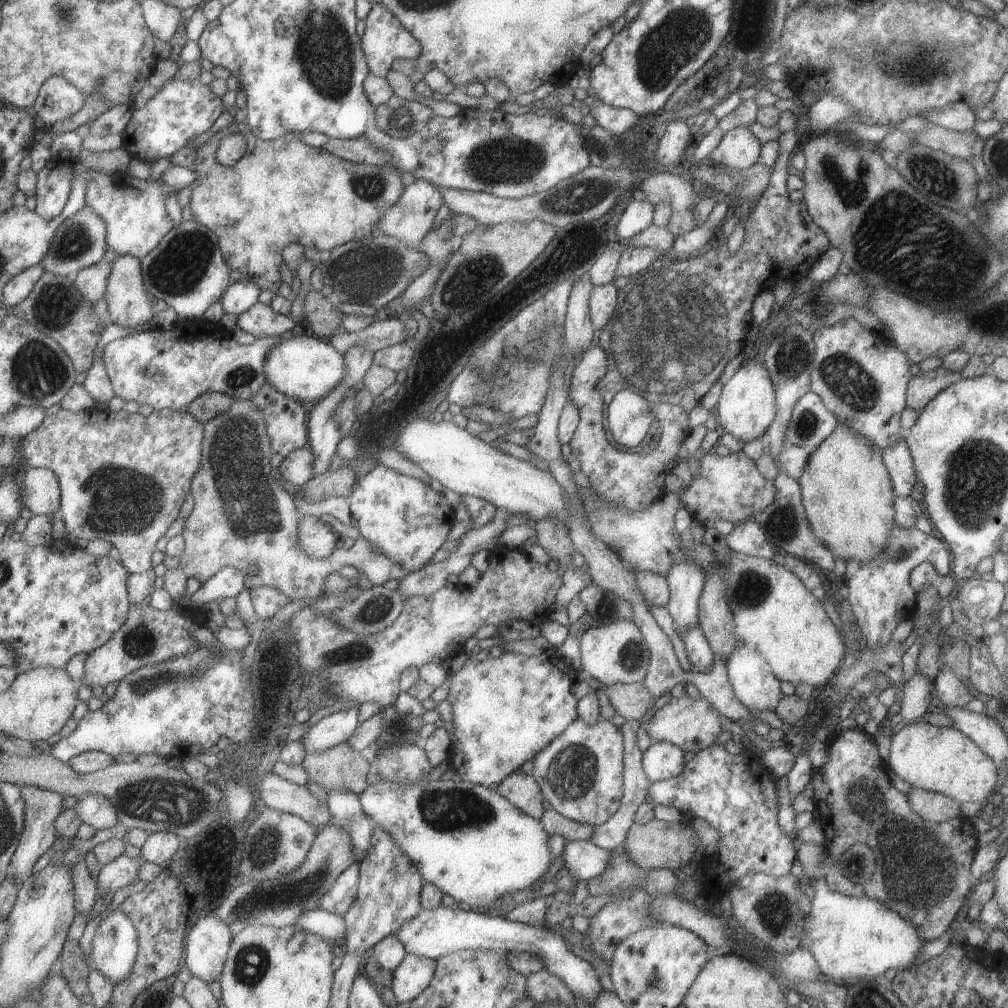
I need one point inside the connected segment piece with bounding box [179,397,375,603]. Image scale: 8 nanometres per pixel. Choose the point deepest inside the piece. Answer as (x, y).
(241, 516)

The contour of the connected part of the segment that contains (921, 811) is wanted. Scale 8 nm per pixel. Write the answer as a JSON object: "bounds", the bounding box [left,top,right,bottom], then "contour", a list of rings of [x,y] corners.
{"bounds":[905,787,962,822],"contour":[[[911,787],[905,795],[911,810],[929,822],[948,822],[951,818],[962,816],[960,804],[943,794]]]}

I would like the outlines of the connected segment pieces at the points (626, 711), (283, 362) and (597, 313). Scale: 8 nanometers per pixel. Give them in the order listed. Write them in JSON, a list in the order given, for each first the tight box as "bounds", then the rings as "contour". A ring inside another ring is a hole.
[{"bounds":[603,683,653,720],"contour":[[[642,683],[608,685],[603,692],[615,713],[625,720],[639,720],[653,704]]]},{"bounds":[263,331,345,403],"contour":[[[299,331],[275,344],[275,348],[265,356],[263,371],[266,382],[288,398],[308,403],[321,400],[339,384],[345,374],[343,356],[326,340],[305,336]]]},{"bounds":[588,283,618,330],"contour":[[[613,283],[595,285],[589,294],[588,310],[592,326],[596,330],[603,326],[614,314],[617,306],[618,289]]]}]

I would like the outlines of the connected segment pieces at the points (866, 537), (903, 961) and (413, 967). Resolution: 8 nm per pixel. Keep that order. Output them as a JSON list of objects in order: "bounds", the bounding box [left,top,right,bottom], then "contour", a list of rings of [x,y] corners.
[{"bounds":[796,424,895,562],"contour":[[[837,424],[831,432],[813,450],[808,450],[809,458],[805,464],[802,476],[796,481],[799,484],[803,509],[811,532],[815,538],[831,552],[833,558],[849,558],[856,562],[869,562],[875,554],[883,553],[883,546],[894,526],[895,499],[891,480],[882,462],[882,450],[877,448],[869,438],[863,438],[857,430],[851,430],[847,424]]]},{"bounds":[799,875,924,984],"contour":[[[819,875],[816,879],[813,879],[812,885],[815,891],[813,894],[813,900],[811,900],[811,910],[809,910],[809,914],[805,914],[805,916],[803,916],[803,926],[801,926],[801,928],[803,928],[803,936],[802,942],[799,946],[804,947],[806,950],[811,952],[811,955],[815,958],[815,962],[817,962],[817,966],[819,966],[819,972],[821,972],[825,979],[830,979],[835,983],[839,982],[846,984],[850,981],[859,979],[875,979],[876,976],[883,975],[883,973],[889,969],[893,969],[897,972],[911,967],[911,962],[915,960],[915,956],[919,954],[919,948],[921,948],[924,943],[924,941],[919,938],[919,934],[915,932],[915,928],[911,922],[903,920],[899,914],[889,910],[889,908],[883,906],[881,902],[867,898],[867,896],[847,896],[847,894],[839,894],[839,892],[829,890],[826,886],[825,878],[821,875]]]},{"bounds":[390,953,436,1004],"contour":[[[406,953],[399,965],[392,971],[390,990],[398,1004],[411,1002],[429,986],[436,963],[431,958]]]}]

